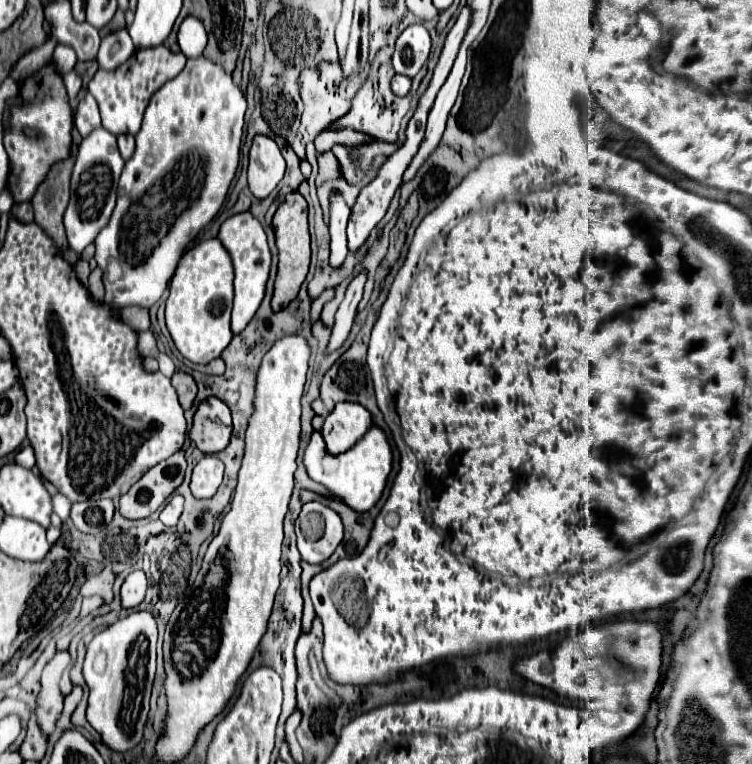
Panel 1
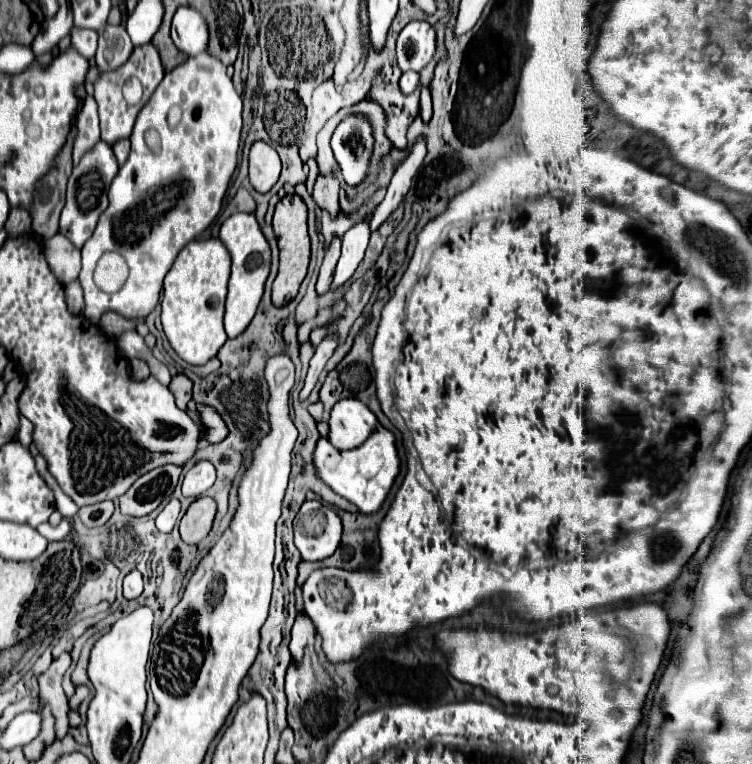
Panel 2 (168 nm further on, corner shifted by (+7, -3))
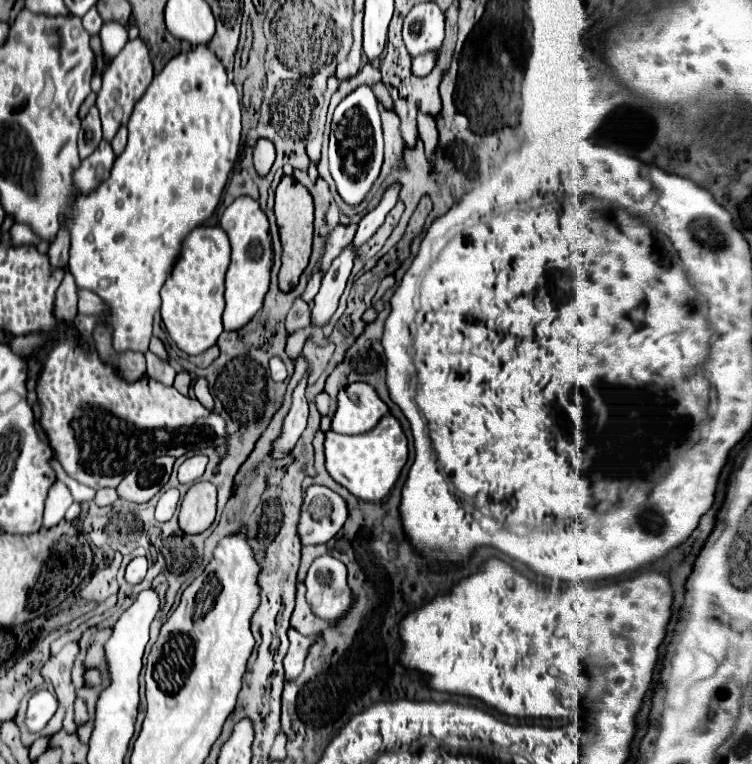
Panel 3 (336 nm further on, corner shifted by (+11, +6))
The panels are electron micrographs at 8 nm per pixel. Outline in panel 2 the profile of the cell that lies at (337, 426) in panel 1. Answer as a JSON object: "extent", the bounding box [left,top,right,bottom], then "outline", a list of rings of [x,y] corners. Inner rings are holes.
{"extent":[328,398,378,450],"outline":[[[346,398],[332,408],[328,440],[338,450],[352,450],[364,444],[364,440],[376,430],[376,426],[378,418],[372,410],[368,410],[366,404],[356,398]]]}

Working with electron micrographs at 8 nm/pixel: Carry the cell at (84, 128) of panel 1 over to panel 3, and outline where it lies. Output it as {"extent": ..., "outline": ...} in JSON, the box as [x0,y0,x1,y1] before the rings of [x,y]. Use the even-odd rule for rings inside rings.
{"extent":[78,107,102,159],"outline":[[[90,107],[88,115],[82,121],[82,129],[80,129],[80,135],[78,135],[80,159],[86,159],[88,155],[92,155],[100,141],[102,141],[102,129],[100,129],[98,109],[96,107]]]}

